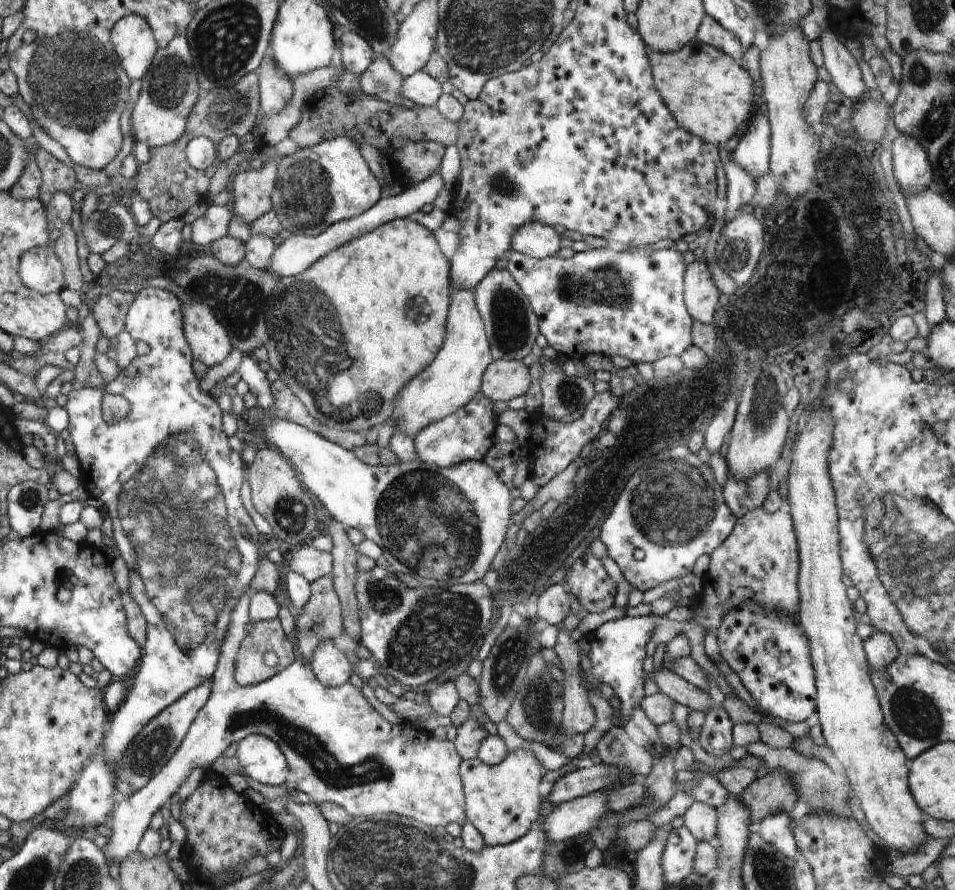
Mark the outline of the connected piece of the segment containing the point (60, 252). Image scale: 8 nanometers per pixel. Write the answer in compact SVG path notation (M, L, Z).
M64 223L63 230L56 233L56 240L52 248L61 260L66 288L84 297L88 285L82 281L80 260L76 247L76 234L70 223Z

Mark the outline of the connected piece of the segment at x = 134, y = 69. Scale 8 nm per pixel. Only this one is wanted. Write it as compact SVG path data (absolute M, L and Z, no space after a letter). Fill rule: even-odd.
M138 15L123 16L113 26L111 40L124 72L134 80L144 78L159 49L146 20Z

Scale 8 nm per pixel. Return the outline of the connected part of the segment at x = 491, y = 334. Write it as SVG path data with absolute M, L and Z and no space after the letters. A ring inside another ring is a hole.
M494 267L474 290L477 311L485 324L485 333L489 339L489 348L492 350L492 359L522 360L531 352L536 336L539 334L539 322L534 314L530 301L518 283L512 278L508 269Z

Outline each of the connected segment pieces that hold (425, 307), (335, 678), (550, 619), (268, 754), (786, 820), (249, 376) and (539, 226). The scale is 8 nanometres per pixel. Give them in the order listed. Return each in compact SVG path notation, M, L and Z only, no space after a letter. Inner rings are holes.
M408 217L392 219L371 231L333 248L317 258L304 272L289 277L282 277L272 289L266 301L266 328L268 340L265 347L268 351L268 362L276 370L279 379L304 403L307 411L328 428L339 431L367 432L376 424L388 421L394 414L395 400L399 397L402 386L434 360L444 342L446 332L446 314L450 306L450 281L448 280L450 264L438 248L438 242L432 231Z
M333 640L322 641L313 652L312 664L315 676L325 685L338 686L348 682L353 673L352 665Z
M549 584L537 600L537 614L548 625L560 626L562 621L572 612L568 592L561 584Z
M245 735L238 743L236 757L246 774L260 784L282 785L290 772L282 748L264 735Z
M786 809L770 813L761 820L757 829L765 841L794 862L799 858L799 852L796 839L791 831L789 814Z
M244 354L242 363L237 369L240 376L248 384L249 394L256 396L258 406L264 410L274 406L275 398L266 373L258 367L257 360L251 354Z
M541 222L523 224L513 232L512 251L543 259L556 254L561 244L561 238L556 230Z

